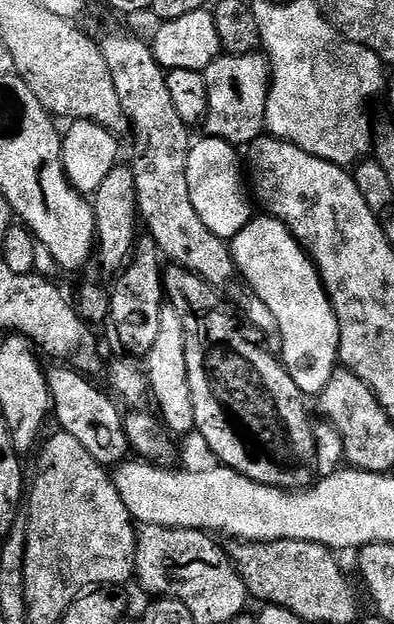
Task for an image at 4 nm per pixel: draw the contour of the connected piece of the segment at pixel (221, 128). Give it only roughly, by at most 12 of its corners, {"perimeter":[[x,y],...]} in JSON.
{"perimeter":[[224,53],[203,71],[210,137],[243,148],[264,133],[262,53]]}

